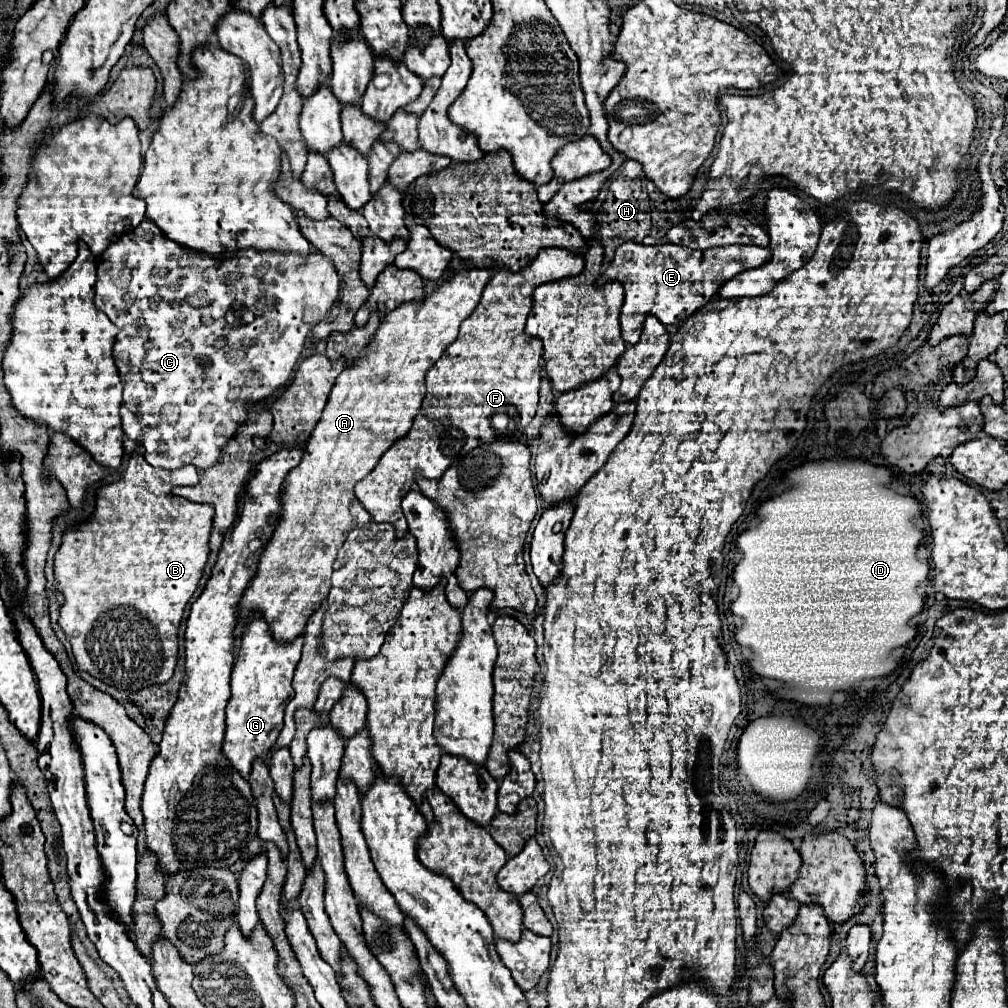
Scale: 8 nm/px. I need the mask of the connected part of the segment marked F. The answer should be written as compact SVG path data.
M542 249L536 259L522 271L512 273L506 269L498 269L492 279L486 283L482 299L472 315L462 323L458 339L448 345L442 357L434 363L434 367L426 375L426 397L414 423L406 437L398 439L380 459L376 469L366 475L362 481L356 483L356 497L366 507L376 523L392 523L396 527L398 537L406 535L406 519L400 501L416 483L416 477L422 475L426 479L440 479L444 471L462 459L474 447L494 443L494 441L524 441L524 439L510 439L524 435L524 429L532 421L538 405L538 389L540 389L540 361L542 361L542 341L538 337L530 337L524 333L524 325L532 307L532 291L534 287L558 281L564 277L578 275L584 267L582 255L562 251L562 249Z

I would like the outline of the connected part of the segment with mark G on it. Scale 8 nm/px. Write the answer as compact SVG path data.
M258 615L248 621L248 627L242 633L238 659L232 667L232 695L226 705L226 735L222 753L246 781L254 759L266 755L274 747L284 727L284 709L294 697L292 675L298 665L300 651L302 637L292 643L276 643L266 621Z

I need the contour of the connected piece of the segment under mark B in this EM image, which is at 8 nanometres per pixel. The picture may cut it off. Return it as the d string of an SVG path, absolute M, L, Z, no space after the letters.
M138 445L132 451L132 457L128 461L128 467L126 467L122 479L112 483L112 485L104 485L98 491L96 511L94 511L92 521L80 525L78 529L70 529L70 531L64 533L62 545L60 545L60 549L56 551L56 557L54 557L54 579L58 583L58 591L64 595L64 605L60 609L58 625L62 627L68 641L72 643L72 653L76 657L78 669L90 673L92 677L96 677L100 681L104 681L106 685L112 685L116 689L126 689L126 691L140 691L144 687L158 685L158 681L166 683L174 675L174 667L176 667L176 659L178 659L178 627L180 627L180 621L182 621L182 615L184 615L184 607L190 601L192 593L196 591L198 581L202 577L202 569L208 561L208 537L210 537L210 531L212 531L214 507L198 505L198 503L190 503L186 499L174 497L172 489L176 485L196 485L198 479L200 477L198 477L198 471L196 471L194 465L186 465L186 467L174 469L174 471L154 469L150 463L146 463L144 451Z

